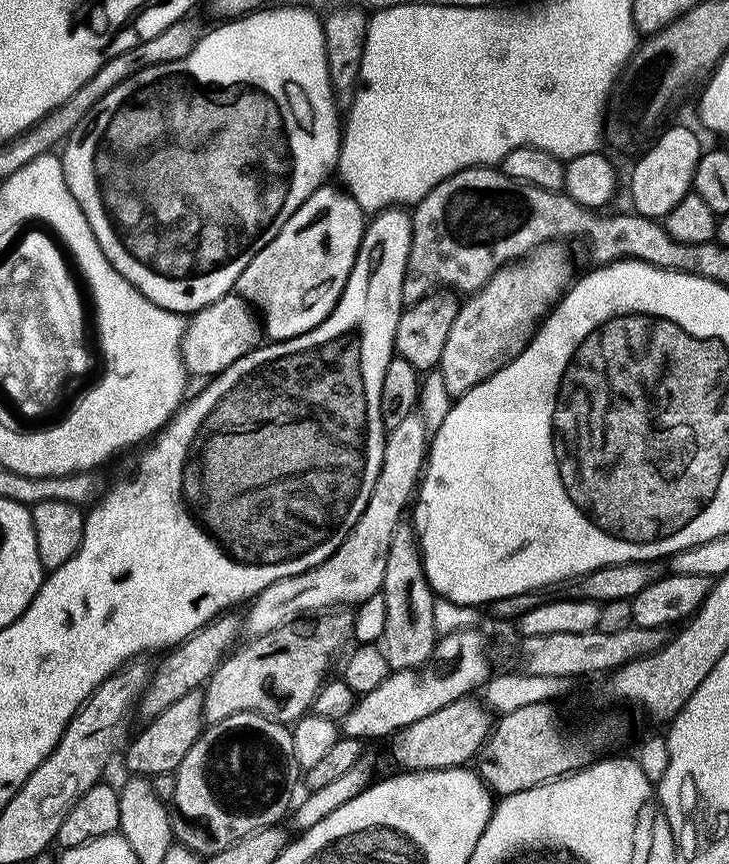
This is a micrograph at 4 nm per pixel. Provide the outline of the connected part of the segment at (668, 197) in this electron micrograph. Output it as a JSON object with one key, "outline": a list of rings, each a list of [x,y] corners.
{"outline":[[[676,124],[668,128],[644,153],[632,168],[632,204],[641,216],[662,218],[692,191],[694,170],[702,151],[700,140],[688,128]]]}

